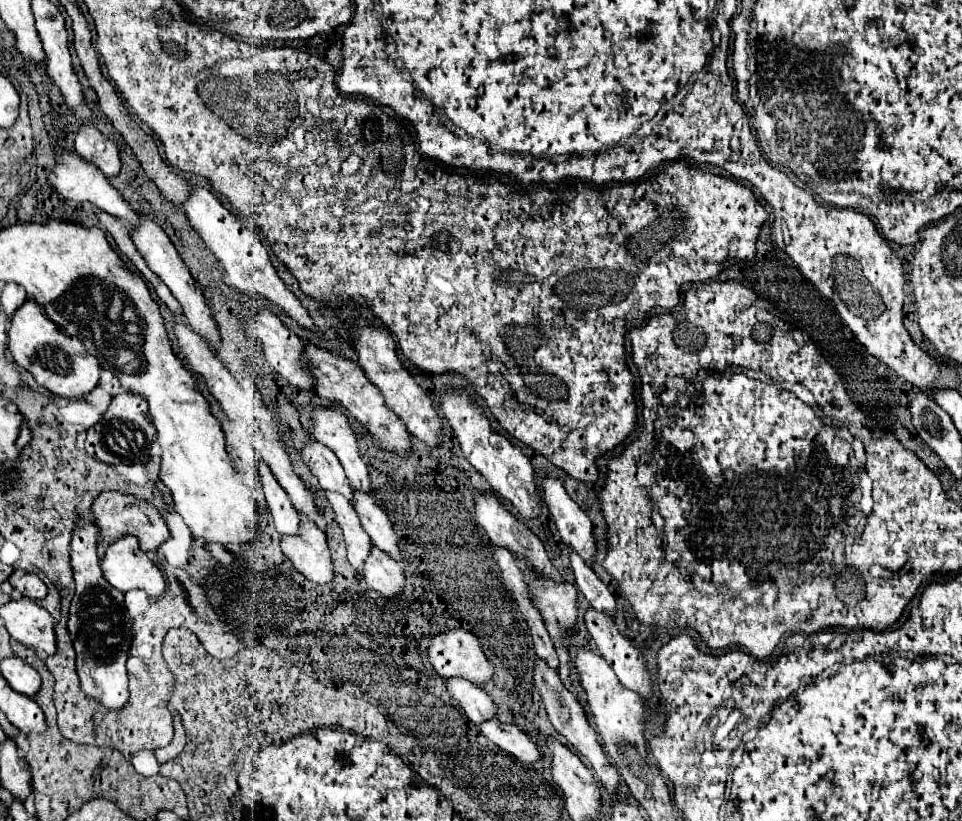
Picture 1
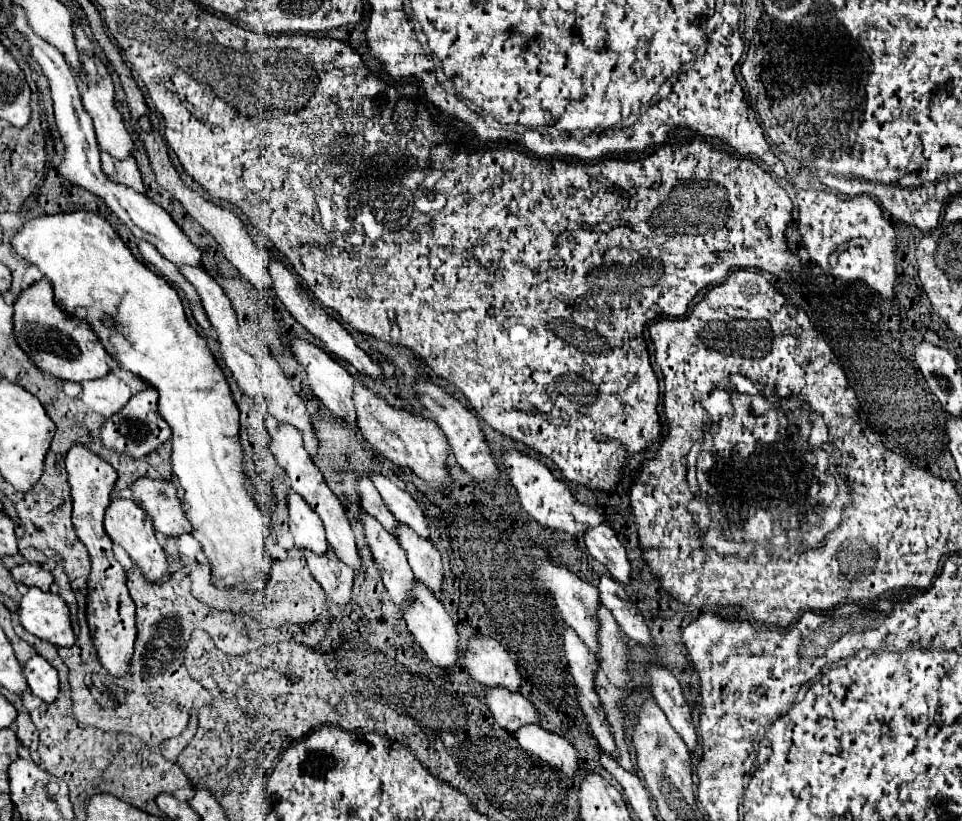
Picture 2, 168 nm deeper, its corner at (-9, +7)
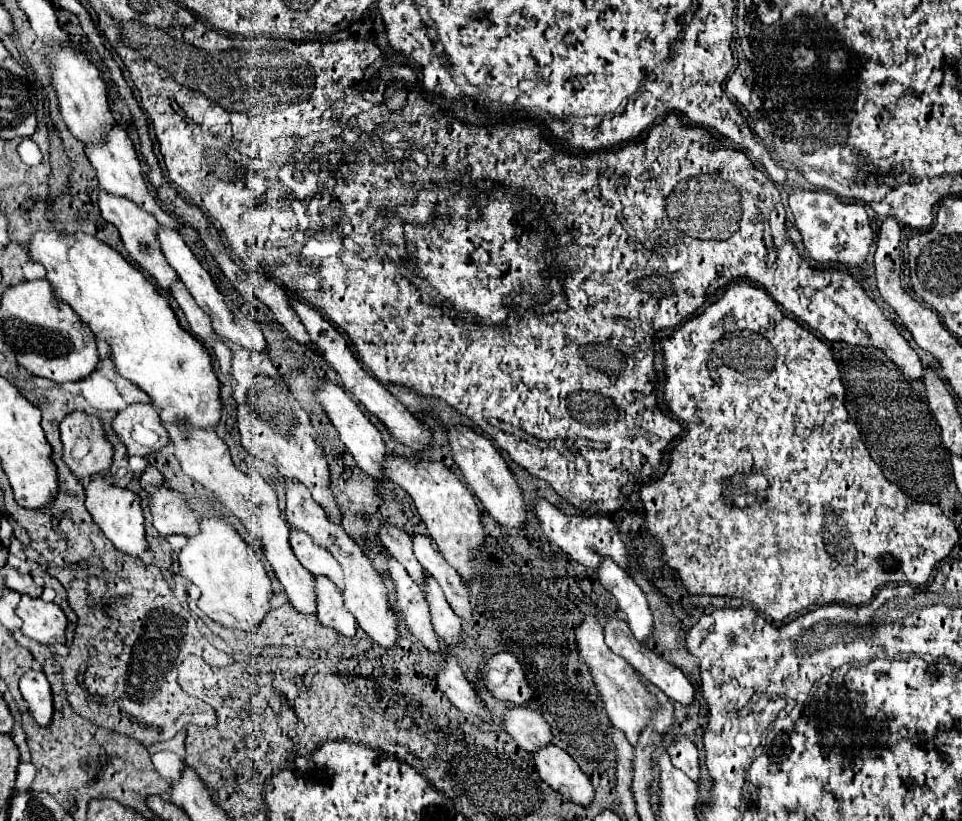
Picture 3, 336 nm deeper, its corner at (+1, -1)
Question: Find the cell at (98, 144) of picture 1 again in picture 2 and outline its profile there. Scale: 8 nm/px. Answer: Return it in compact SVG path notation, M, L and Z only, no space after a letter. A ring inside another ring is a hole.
M101 151L101 171L113 183L127 185L127 187L135 189L137 193L145 195L145 187L143 187L143 181L141 181L141 173L139 173L133 157L127 157L127 161L113 161L113 157L109 157L107 153Z

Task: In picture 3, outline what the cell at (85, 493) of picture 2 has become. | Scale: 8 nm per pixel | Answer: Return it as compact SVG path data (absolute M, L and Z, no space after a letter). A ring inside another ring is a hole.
M85 413L67 415L61 421L61 441L63 441L63 461L81 483L89 483L93 475L103 475L111 467L113 451L103 437L103 427L97 417L91 417Z

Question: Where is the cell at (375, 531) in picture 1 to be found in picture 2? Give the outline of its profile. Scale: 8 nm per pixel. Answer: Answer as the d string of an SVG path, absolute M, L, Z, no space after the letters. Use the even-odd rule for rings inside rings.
M399 525L397 529L399 545L405 549L409 565L419 581L435 595L443 595L443 563L439 551L425 539L421 539L417 533L411 533L407 525Z

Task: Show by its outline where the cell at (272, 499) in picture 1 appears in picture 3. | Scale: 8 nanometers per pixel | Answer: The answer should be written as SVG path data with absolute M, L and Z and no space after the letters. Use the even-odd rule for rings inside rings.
M291 529L289 543L295 557L307 571L311 571L313 575L327 575L339 589L343 589L341 565L325 549L317 547L307 533L301 533L299 529Z

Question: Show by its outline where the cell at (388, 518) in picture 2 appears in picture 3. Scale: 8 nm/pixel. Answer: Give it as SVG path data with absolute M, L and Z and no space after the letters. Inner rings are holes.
M381 523L379 531L379 541L389 549L389 553L407 569L407 573L415 579L415 583L423 585L423 567L419 565L419 561L415 559L413 555L413 549L411 549L411 539L409 535L395 527L395 525L387 525L387 523Z

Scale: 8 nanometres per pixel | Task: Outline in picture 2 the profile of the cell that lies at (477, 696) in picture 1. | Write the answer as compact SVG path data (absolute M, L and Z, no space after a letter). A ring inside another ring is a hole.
M489 689L485 703L489 705L495 721L515 733L523 725L539 723L539 711L521 693L507 693L507 689Z

